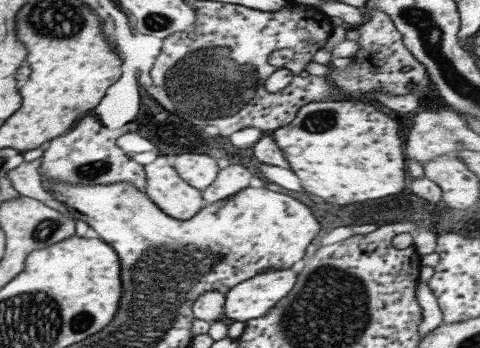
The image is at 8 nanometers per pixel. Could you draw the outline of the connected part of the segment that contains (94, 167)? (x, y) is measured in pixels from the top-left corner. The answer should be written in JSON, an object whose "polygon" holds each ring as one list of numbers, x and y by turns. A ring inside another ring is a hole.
{"polygon":[[91,113,81,117,70,130,48,141,47,149,40,157,39,175,43,191,51,193,49,185,67,183,67,185,107,185,113,183,131,183,135,189,144,191,145,173,141,165,125,155,115,140,127,132,135,132,136,120,129,121,117,130,101,125]]}

